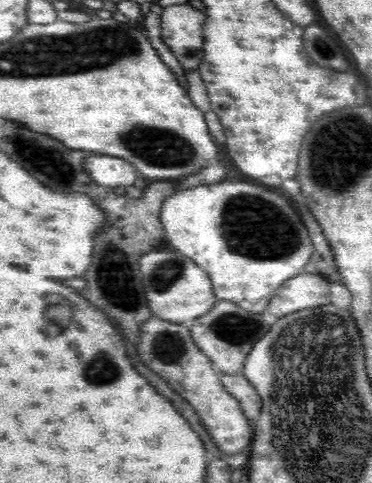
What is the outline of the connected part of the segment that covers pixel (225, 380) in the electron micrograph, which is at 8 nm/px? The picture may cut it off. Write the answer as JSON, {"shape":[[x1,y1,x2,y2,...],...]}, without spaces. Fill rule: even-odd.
{"shape":[[219,373,219,379,226,392,229,392,239,402,246,419,256,420,258,418,256,414,260,414,261,398,243,373]]}

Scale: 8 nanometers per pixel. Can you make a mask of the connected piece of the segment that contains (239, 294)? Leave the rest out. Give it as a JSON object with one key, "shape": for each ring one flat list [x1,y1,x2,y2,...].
{"shape":[[225,179,178,190,163,200,159,219,166,241,208,273,216,298,256,314,266,311,271,298,289,278,304,272,304,266,315,251,309,230,292,207,289,197,242,180]]}

